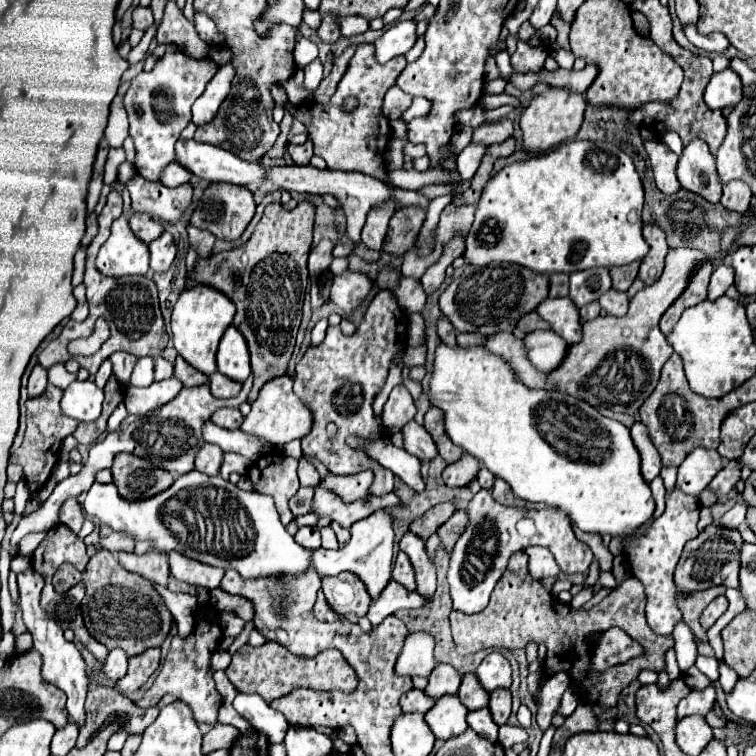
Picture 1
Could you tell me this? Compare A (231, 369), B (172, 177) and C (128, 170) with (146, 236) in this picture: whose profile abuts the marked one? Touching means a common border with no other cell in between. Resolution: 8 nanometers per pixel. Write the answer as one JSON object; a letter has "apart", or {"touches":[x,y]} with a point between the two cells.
{"A":"apart","B":"apart","C":"apart"}

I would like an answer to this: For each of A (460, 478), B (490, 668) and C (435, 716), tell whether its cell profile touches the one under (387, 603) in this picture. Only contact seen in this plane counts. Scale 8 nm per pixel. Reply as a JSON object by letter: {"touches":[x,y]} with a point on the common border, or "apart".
{"A":"apart","B":"apart","C":"apart"}

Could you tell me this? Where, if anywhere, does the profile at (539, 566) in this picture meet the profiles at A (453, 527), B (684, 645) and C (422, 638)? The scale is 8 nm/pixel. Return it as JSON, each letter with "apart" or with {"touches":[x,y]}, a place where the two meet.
{"A":"apart","B":"apart","C":"apart"}

